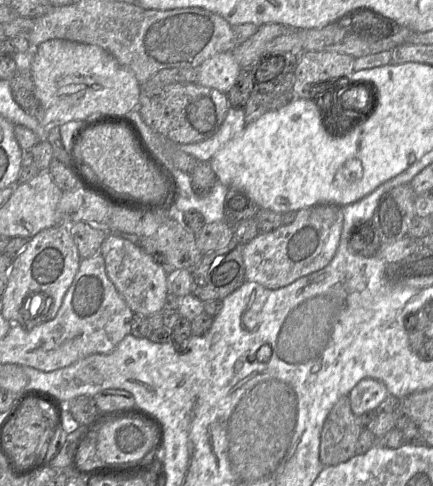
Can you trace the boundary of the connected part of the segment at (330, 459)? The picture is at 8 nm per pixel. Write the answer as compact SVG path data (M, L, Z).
M348 395L339 398L329 412L320 437L320 461L324 467L346 462L356 455L356 445L364 429L351 409Z

